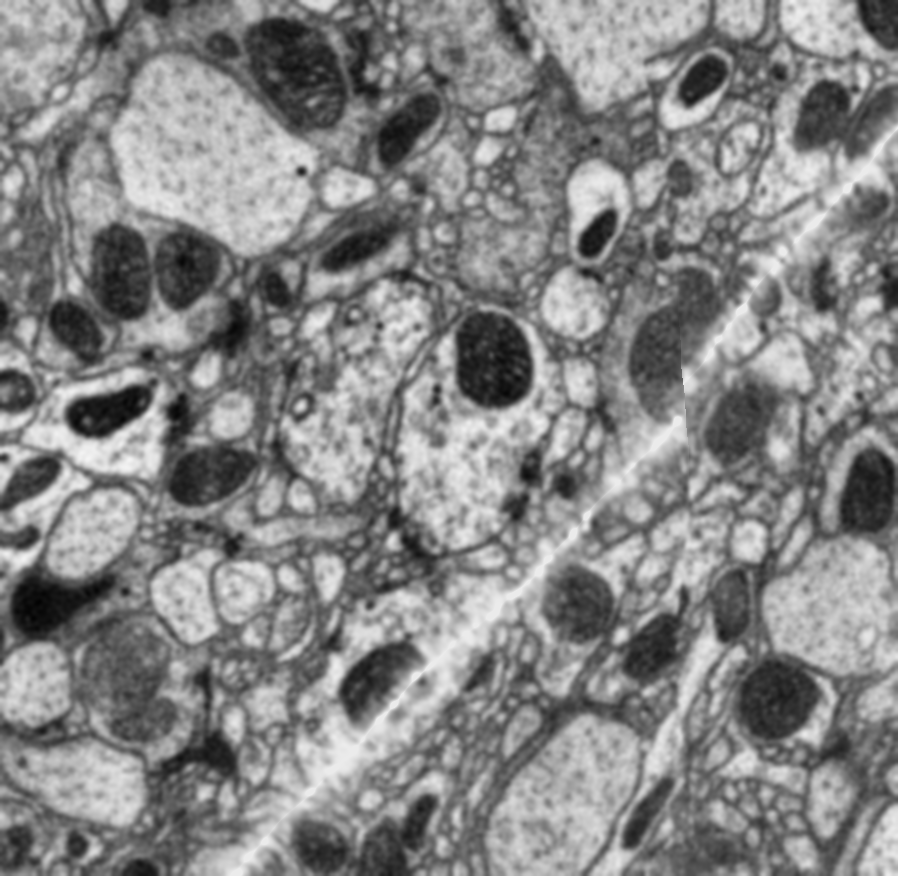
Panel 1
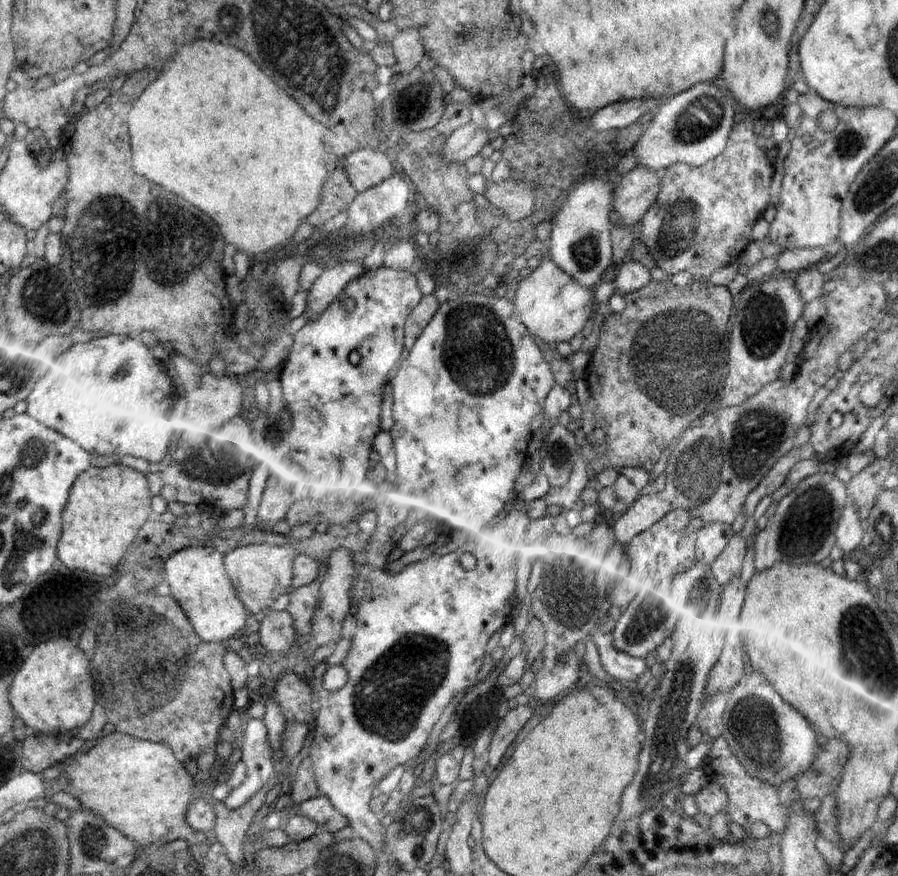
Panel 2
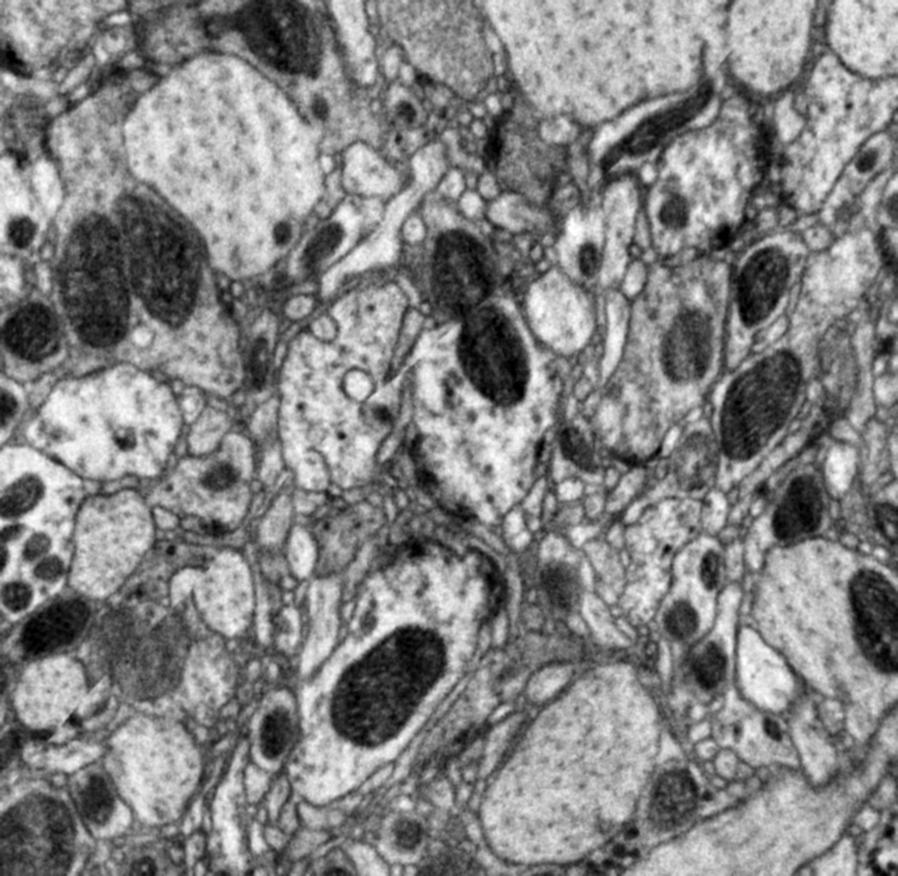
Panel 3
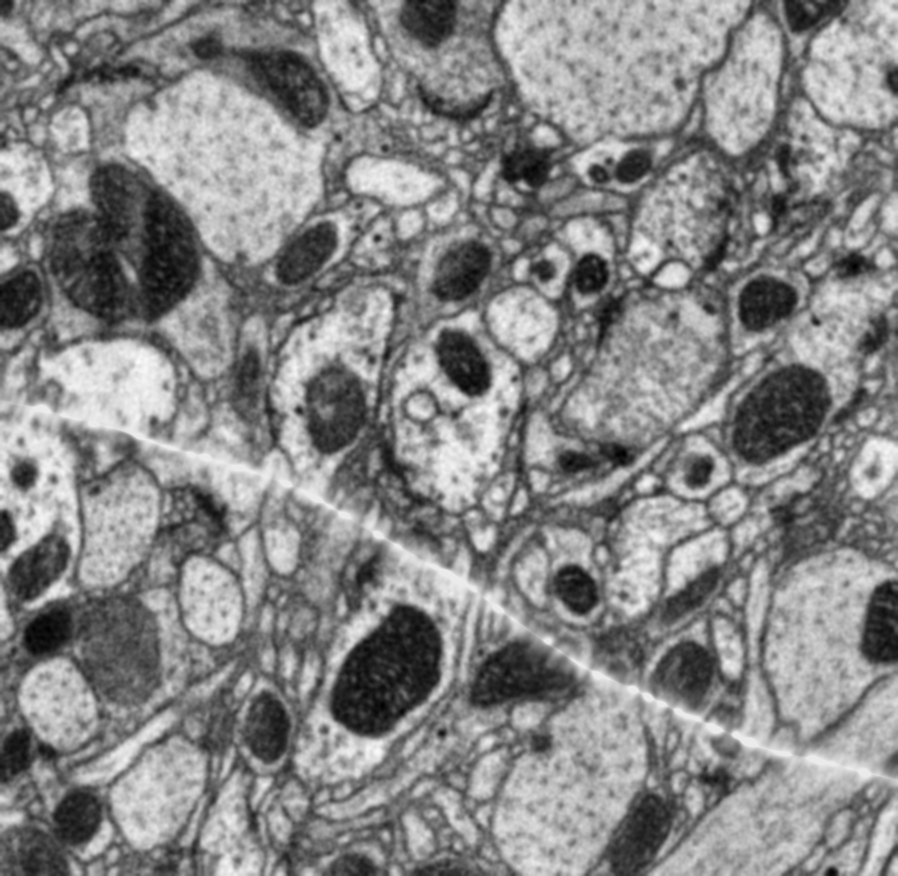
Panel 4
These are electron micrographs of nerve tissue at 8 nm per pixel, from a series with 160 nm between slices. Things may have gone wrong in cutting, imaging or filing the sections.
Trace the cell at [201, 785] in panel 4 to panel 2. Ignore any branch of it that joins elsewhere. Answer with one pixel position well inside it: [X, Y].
[142, 790]

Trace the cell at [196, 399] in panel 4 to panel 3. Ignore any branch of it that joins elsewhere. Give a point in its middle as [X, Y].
[205, 435]

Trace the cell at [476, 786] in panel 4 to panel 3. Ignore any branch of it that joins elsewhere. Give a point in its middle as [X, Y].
[501, 734]

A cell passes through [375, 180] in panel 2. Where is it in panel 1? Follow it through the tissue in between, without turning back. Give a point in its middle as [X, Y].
[343, 189]

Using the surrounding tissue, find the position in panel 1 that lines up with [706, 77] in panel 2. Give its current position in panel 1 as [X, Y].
[693, 46]

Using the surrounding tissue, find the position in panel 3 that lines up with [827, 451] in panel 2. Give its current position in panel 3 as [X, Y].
[824, 426]

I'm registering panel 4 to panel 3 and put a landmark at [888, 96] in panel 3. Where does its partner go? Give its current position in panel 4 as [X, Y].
[859, 137]

